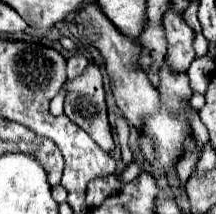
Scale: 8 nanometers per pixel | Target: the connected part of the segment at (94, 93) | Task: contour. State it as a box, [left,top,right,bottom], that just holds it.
[64,63,114,151]

